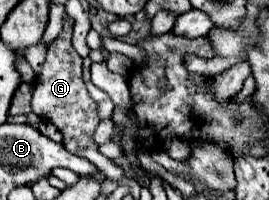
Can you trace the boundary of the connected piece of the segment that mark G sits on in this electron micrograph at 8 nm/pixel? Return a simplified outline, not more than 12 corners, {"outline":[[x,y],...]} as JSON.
{"outline":[[72,20],[34,80],[32,112],[56,124],[64,146],[98,172],[125,170],[94,142],[98,104],[72,48]]}

